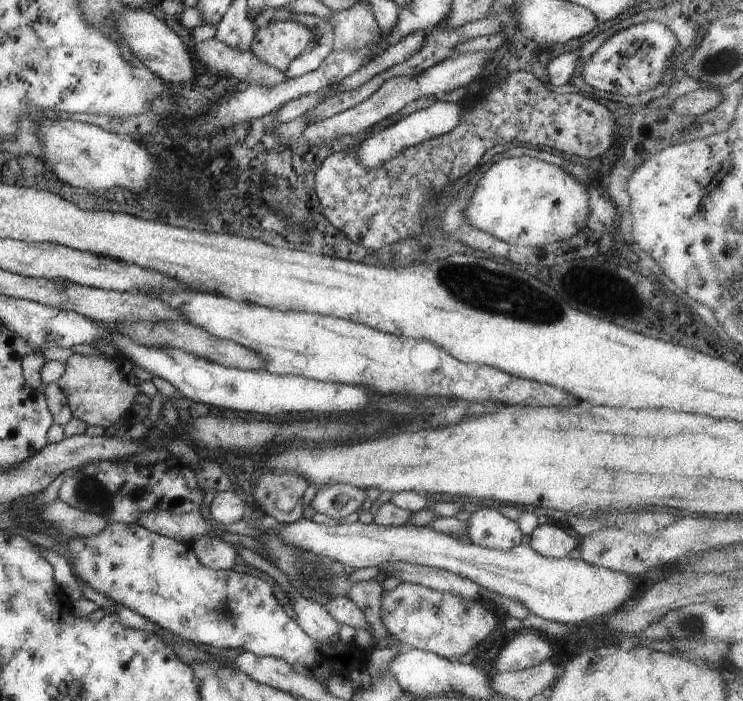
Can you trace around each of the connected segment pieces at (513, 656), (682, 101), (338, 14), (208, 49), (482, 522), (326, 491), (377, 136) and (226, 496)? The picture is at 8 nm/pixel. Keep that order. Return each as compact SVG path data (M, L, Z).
M523 630L512 635L495 658L495 672L524 670L551 658L553 646L535 632Z
M702 87L694 91L689 90L685 94L679 96L677 100L673 100L671 110L675 114L703 114L711 108L715 108L721 102L722 92L718 87Z
M357 1L350 8L337 8L325 19L333 30L332 50L361 50L379 30L367 2Z
M214 37L196 43L194 55L197 56L196 62L201 62L211 74L216 74L221 78L237 78L237 80L241 80L240 85L242 85L243 80L245 80L247 84L255 84L256 86L264 88L269 86L269 88L271 88L273 84L277 84L277 82L281 82L281 80L286 80L281 70L277 70L277 68L273 68L273 66L269 66L269 64L265 64L265 62L259 62L253 54L249 53L249 50L241 50L241 52L239 52L237 48L229 48L225 42L221 42L221 40L217 40L217 38Z
M481 508L472 512L464 523L469 544L505 551L521 543L522 533L516 522L505 518L497 509Z
M333 484L317 490L309 502L309 508L315 513L321 513L331 518L343 518L351 513L358 513L365 501L364 489L349 484Z
M440 100L434 101L430 106L411 112L407 116L402 117L393 125L373 133L371 136L364 138L358 145L359 148L355 150L355 158L361 166L365 168L375 168L381 166L383 162L391 160L393 156L397 156L403 148L407 146L415 146L423 140L430 140L435 136L445 134L449 130L453 130L459 122L459 114L461 114L461 107L457 103L449 103Z
M228 491L216 493L209 505L209 514L213 523L217 526L225 526L244 518L248 508L237 494Z

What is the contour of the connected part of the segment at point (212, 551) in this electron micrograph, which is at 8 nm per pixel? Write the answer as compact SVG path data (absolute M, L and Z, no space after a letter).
M199 536L191 550L202 566L212 570L228 570L234 564L236 550L217 536Z

